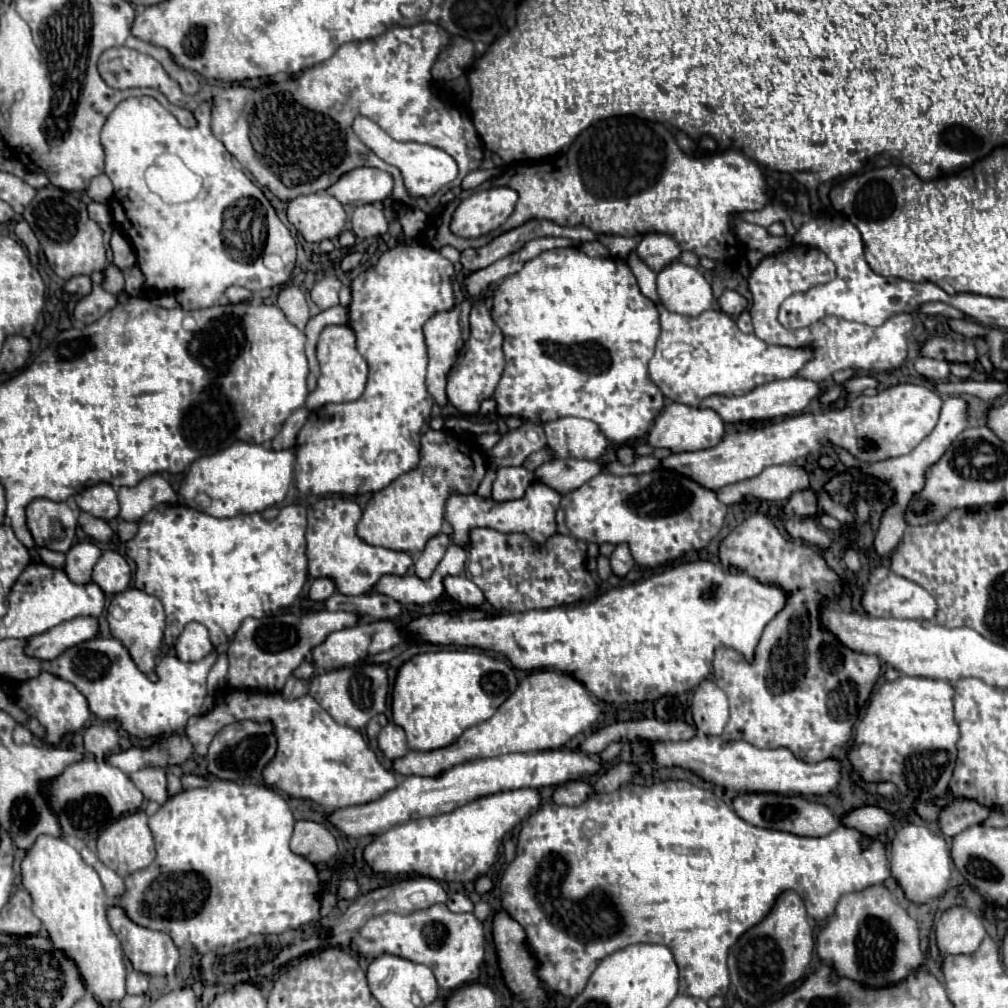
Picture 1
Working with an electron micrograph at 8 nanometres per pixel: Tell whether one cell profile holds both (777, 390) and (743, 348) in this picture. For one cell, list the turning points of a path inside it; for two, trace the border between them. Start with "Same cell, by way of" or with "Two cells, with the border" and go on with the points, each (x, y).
Two cells, with the border (700, 407), (700, 403), (707, 396), (712, 396), (713, 394), (742, 396), (753, 390), (753, 388), (773, 382), (773, 380), (782, 380), (798, 375)

